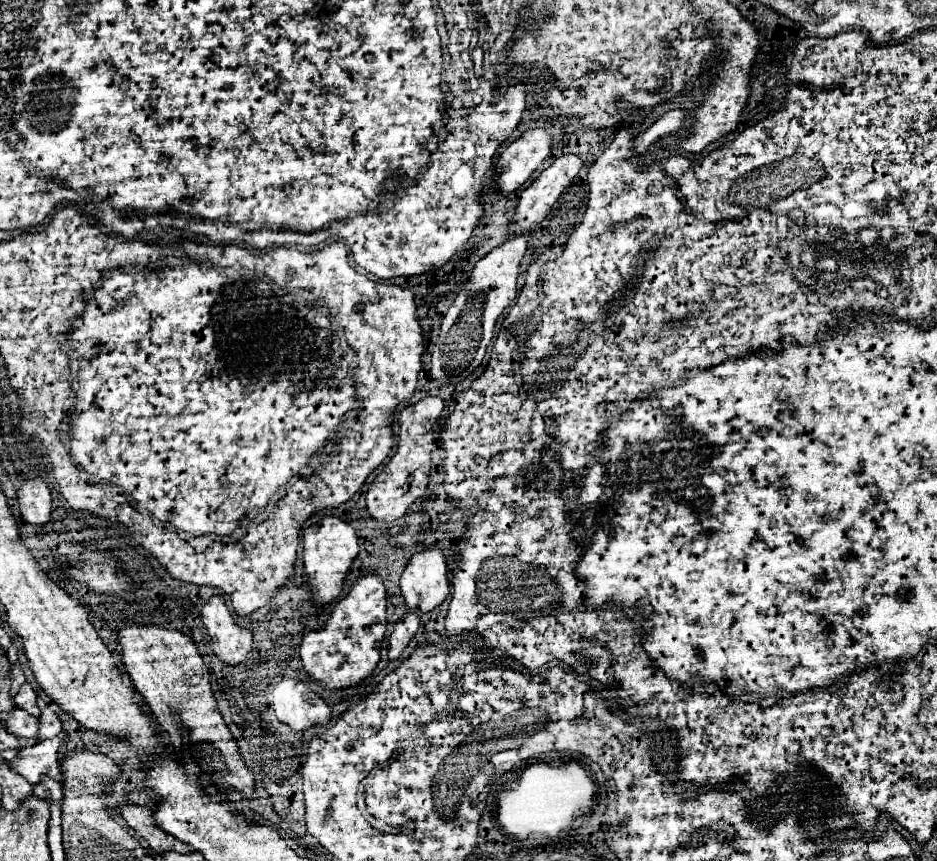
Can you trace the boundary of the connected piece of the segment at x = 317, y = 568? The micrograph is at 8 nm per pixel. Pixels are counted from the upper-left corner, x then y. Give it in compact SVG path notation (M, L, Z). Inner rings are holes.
M323 516L319 524L303 530L303 562L309 574L309 584L313 588L313 600L317 604L327 604L341 594L343 578L359 552L355 530L349 522L339 516Z

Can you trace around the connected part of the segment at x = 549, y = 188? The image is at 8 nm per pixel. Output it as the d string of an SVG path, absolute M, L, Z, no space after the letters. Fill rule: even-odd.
M563 154L559 158L555 158L551 162L551 166L547 166L535 180L533 184L521 192L521 198L519 198L519 206L517 206L517 212L513 216L513 222L509 226L509 234L511 236L517 236L517 234L529 234L531 230L537 228L537 224L545 218L545 214L553 208L553 204L557 202L557 198L561 196L563 188L567 184L571 184L571 180L577 176L577 172L583 168L583 160L581 156L577 154Z

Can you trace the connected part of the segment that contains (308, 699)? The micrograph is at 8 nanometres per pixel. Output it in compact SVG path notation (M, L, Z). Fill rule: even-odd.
M283 678L273 686L271 700L277 720L289 724L293 730L305 730L315 724L325 724L331 718L327 702L299 678Z

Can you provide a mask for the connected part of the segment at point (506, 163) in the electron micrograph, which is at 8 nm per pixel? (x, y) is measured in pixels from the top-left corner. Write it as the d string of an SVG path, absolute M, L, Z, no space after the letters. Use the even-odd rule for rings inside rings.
M529 128L519 140L503 148L499 156L499 192L509 194L523 186L523 182L545 162L551 154L553 134L549 128Z

